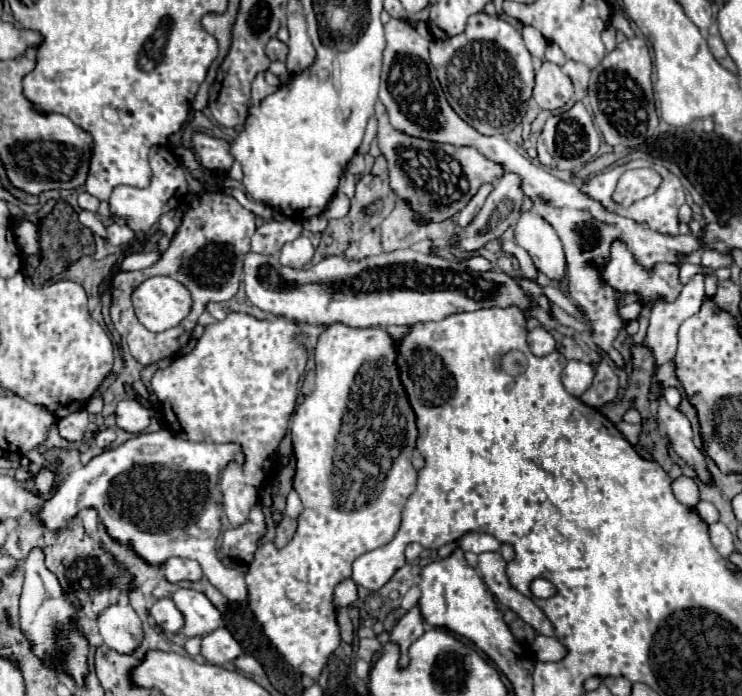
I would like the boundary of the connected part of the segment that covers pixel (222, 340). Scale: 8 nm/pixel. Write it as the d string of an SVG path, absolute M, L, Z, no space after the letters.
M232 313L224 321L216 321L204 329L196 347L174 359L166 369L156 371L152 377L152 389L162 403L164 419L172 431L183 433L190 441L208 443L236 443L244 451L244 463L230 463L222 471L220 487L224 495L224 513L232 527L240 527L248 521L254 505L258 505L258 489L272 477L278 467L278 447L286 435L288 419L296 409L298 381L306 371L308 347L300 325L284 317L276 319L256 319L248 313Z

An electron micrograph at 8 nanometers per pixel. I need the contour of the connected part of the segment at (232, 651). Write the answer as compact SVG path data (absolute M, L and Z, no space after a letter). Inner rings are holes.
M216 629L202 637L200 655L212 665L222 665L222 663L234 661L236 657L240 657L240 653L242 653L242 649L228 629Z

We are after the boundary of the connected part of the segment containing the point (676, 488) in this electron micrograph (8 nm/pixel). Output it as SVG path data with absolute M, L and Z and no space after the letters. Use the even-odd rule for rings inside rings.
M680 475L678 479L672 481L672 493L676 495L676 499L680 503L684 503L686 507L696 507L696 503L700 501L700 491L698 491L698 483L686 475Z

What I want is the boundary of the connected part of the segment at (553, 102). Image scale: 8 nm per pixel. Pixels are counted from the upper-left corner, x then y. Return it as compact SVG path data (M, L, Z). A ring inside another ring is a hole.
M544 61L536 73L534 99L542 109L558 109L572 97L572 81L562 69Z

